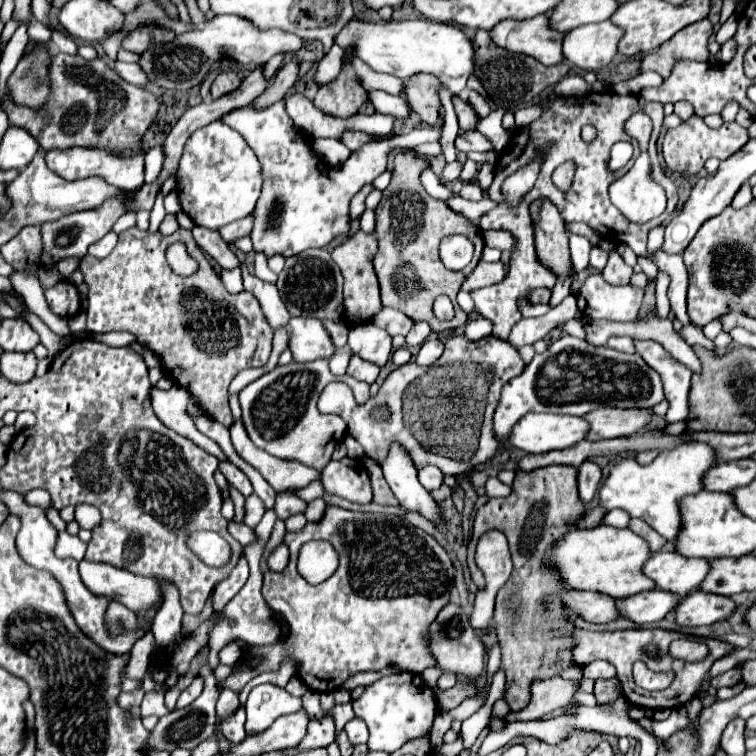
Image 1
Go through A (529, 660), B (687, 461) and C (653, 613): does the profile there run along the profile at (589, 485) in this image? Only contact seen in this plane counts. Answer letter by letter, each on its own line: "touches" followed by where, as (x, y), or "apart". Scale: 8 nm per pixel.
A: touches (577, 488)
B: touches (600, 484)
C: apart

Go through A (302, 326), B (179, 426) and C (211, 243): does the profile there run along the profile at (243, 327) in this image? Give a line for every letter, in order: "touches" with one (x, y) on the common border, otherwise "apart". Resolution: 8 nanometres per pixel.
A: apart
B: touches (185, 389)
C: touches (197, 244)

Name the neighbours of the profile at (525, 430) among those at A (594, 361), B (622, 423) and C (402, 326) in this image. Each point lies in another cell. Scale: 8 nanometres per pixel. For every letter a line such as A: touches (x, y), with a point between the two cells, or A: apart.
A: touches (540, 412)
B: touches (588, 426)
C: apart

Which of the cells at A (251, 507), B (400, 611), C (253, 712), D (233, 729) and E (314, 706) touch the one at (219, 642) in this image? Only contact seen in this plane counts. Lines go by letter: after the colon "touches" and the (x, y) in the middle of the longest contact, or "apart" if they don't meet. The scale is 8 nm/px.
A: touches (260, 519)
B: touches (274, 614)
C: apart
D: apart
E: apart

